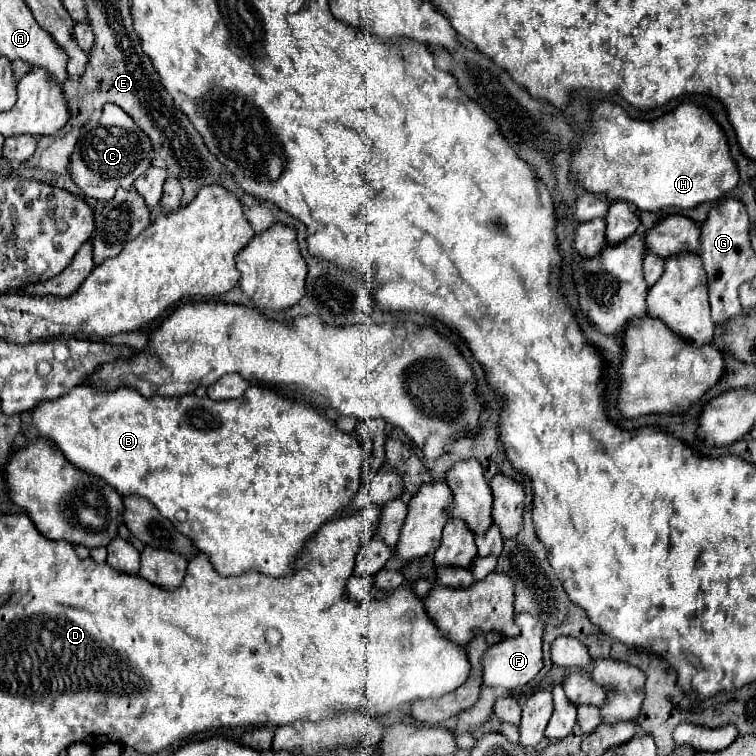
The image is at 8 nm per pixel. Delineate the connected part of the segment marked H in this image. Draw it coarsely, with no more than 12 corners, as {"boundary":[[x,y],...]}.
{"boundary":[[694,104],[658,120],[594,106],[572,156],[588,192],[694,208],[738,184]]}

